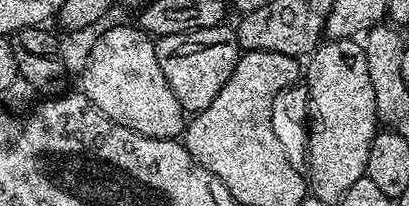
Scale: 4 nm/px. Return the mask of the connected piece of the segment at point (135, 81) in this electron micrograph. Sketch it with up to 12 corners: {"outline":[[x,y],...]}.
{"outline":[[114,25],[94,41],[81,92],[145,137],[183,136],[149,33]]}

